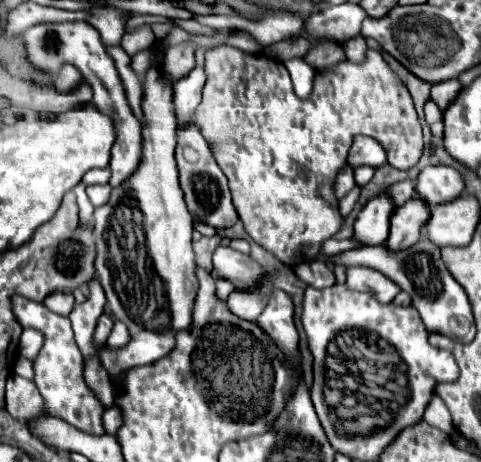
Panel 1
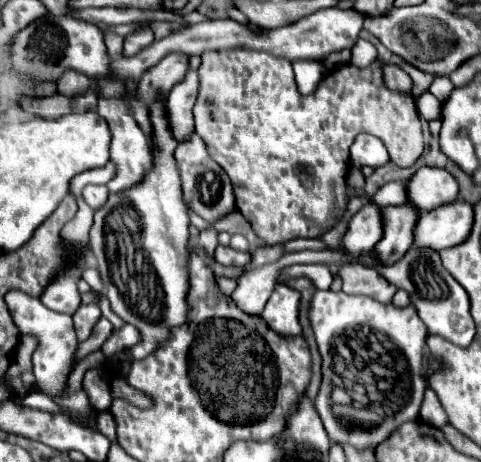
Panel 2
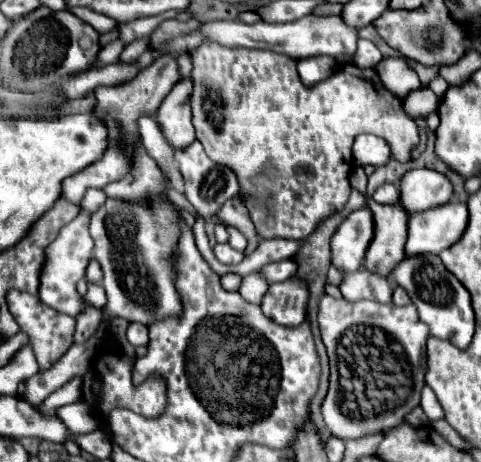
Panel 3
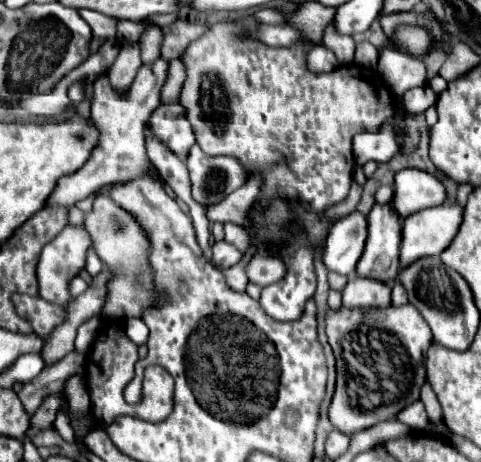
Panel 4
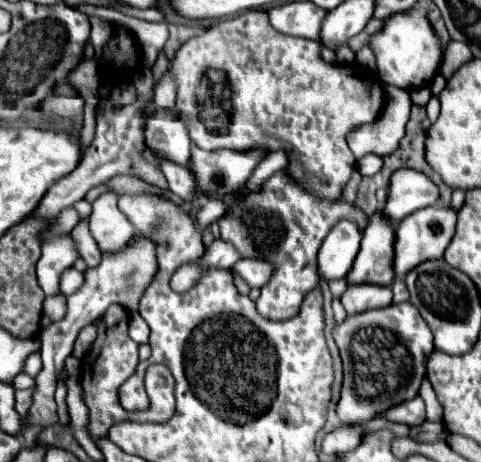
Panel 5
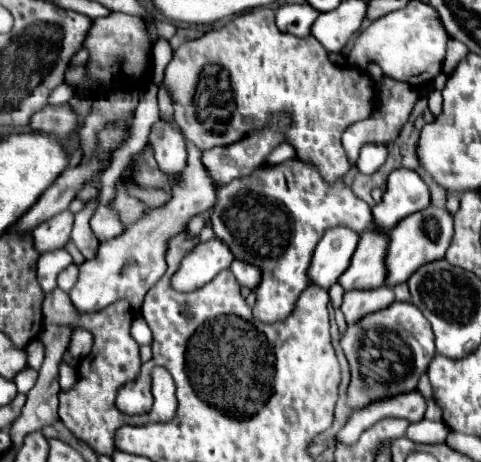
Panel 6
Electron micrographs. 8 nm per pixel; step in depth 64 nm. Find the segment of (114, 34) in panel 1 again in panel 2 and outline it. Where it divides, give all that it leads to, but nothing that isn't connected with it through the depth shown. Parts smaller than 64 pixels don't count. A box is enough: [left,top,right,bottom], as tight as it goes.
[104,34,124,58]

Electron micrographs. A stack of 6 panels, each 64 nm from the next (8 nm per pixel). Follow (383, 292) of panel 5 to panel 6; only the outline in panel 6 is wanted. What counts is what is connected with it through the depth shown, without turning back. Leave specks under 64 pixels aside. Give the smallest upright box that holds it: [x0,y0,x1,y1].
[342,286,394,324]

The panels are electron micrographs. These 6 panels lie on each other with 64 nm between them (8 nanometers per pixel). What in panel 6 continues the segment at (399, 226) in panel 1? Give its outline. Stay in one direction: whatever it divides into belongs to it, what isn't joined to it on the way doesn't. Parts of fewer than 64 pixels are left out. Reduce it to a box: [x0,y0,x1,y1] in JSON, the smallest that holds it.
[338,232,388,292]

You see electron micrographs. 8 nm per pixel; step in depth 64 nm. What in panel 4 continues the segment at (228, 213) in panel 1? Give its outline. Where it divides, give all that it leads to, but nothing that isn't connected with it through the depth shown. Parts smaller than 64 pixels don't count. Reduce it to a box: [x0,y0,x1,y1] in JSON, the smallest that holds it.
[186,144,248,206]

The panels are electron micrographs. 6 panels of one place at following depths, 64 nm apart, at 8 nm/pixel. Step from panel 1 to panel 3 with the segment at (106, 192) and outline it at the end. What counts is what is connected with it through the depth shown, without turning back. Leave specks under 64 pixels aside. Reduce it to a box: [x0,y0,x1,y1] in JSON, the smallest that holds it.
[80,188,106,212]

